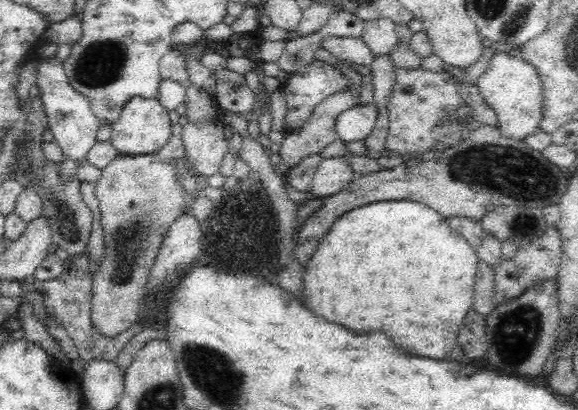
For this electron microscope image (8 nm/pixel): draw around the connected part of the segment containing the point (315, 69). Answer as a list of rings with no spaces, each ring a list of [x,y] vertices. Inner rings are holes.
[[[317,59],[305,66],[281,87],[285,90],[287,115],[285,125],[302,128],[315,108],[329,96],[349,90],[349,82],[338,69]]]

